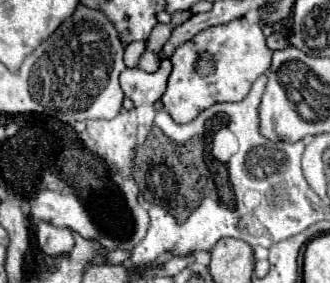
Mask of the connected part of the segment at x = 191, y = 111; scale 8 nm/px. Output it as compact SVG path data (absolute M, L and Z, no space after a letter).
M245 17L197 33L171 55L173 71L161 97L165 111L175 123L189 123L215 103L245 99L253 81L269 69L271 55L273 51L265 45L261 27L249 23Z

